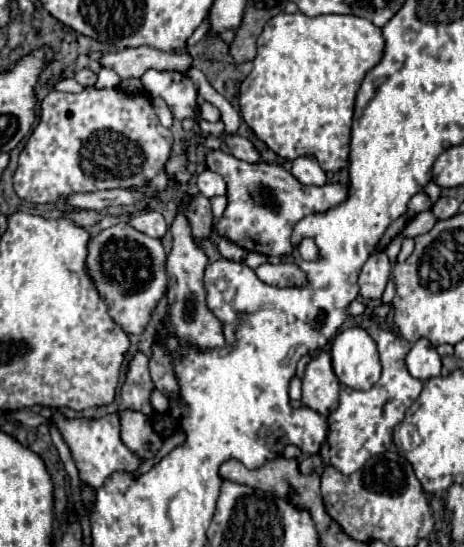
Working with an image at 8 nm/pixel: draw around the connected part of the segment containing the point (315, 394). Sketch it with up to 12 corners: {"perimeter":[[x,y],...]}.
{"perimeter":[[318,351],[302,377],[302,403],[328,417],[340,381]]}

